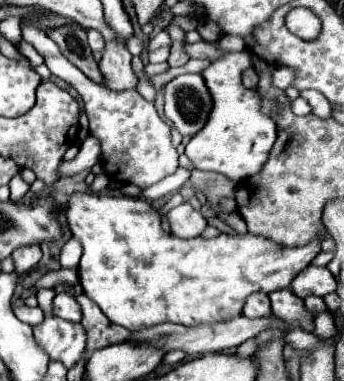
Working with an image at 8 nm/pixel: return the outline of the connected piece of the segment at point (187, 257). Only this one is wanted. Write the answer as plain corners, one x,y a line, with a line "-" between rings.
76,192
70,196
66,210
72,236
82,244
82,258
78,264
78,278
84,294
94,300
112,324
124,326
130,332
150,328
162,322
194,326
200,322
222,322
242,314
248,294
270,294
278,288
290,286
294,276
302,272
320,252
320,242
288,248
270,238
256,234
218,234
216,238
182,240
164,234
158,212
142,198
106,196
94,192

